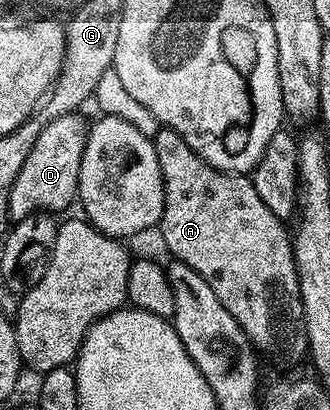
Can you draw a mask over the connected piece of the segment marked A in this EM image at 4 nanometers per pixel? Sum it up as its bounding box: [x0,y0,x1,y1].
[152,126,308,363]

